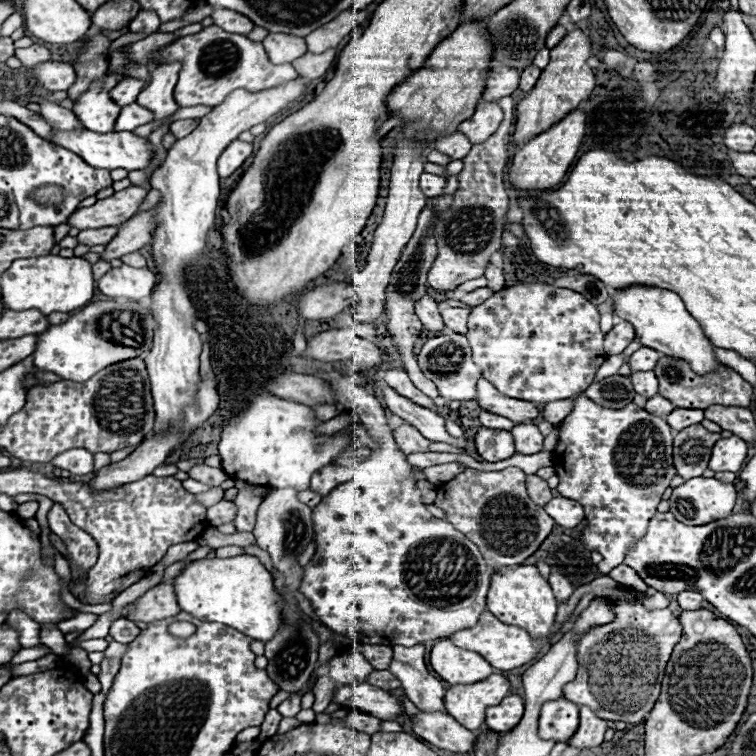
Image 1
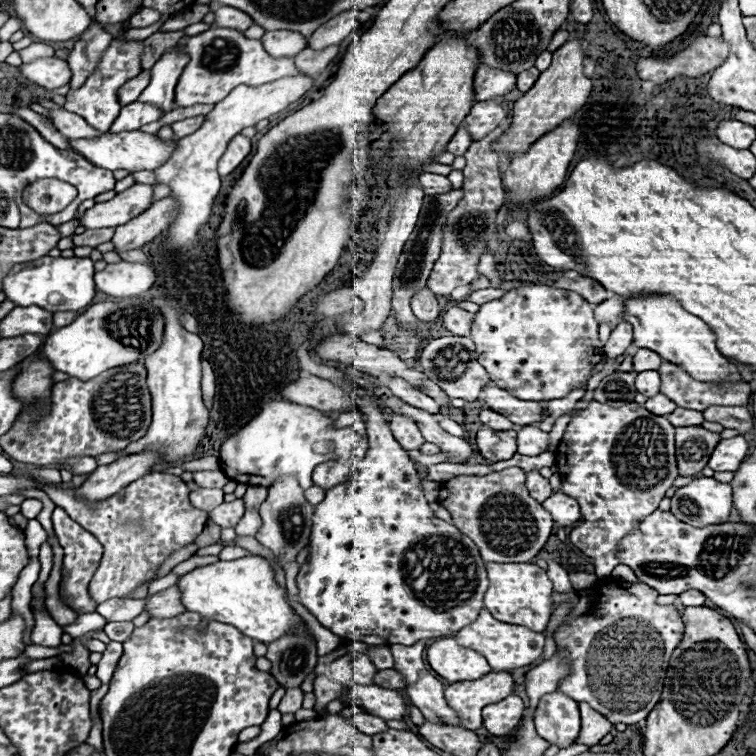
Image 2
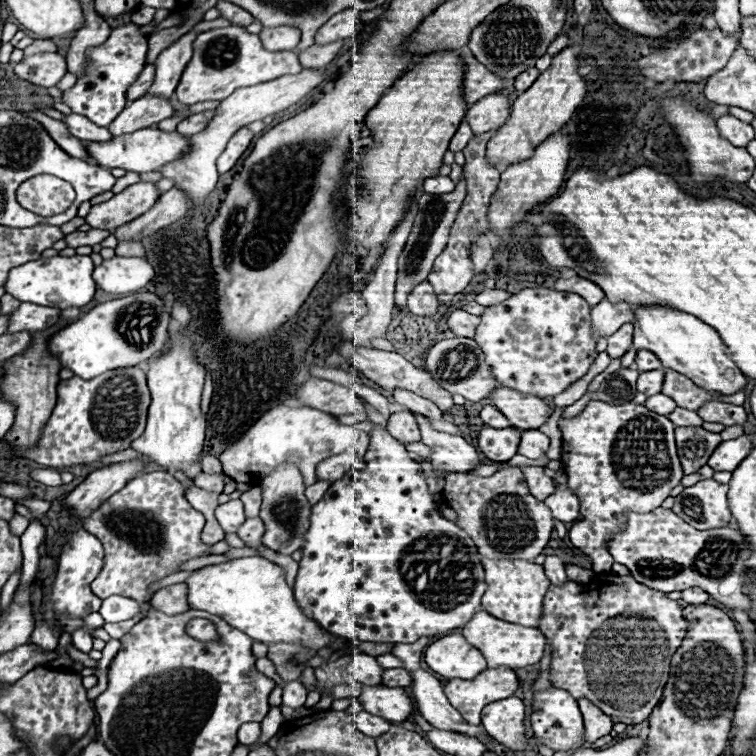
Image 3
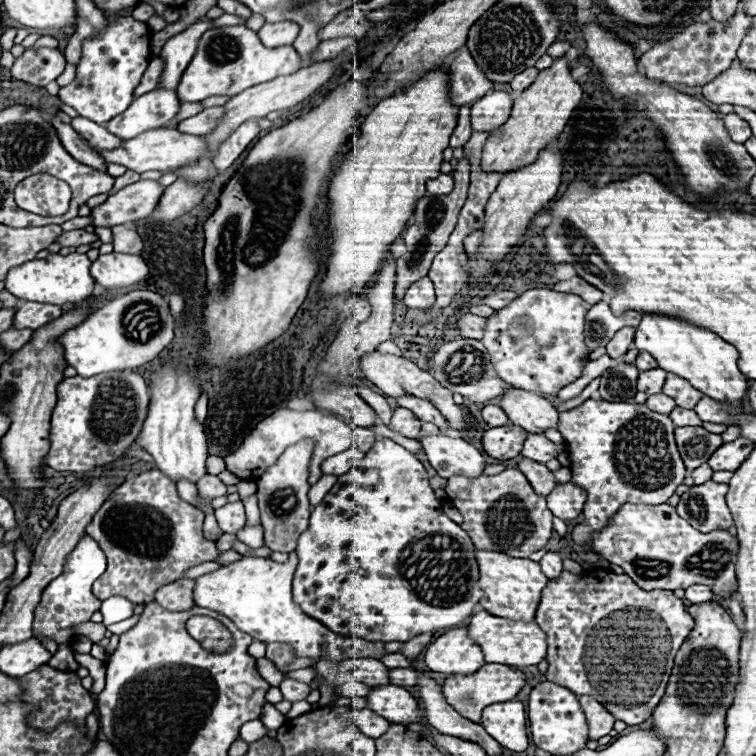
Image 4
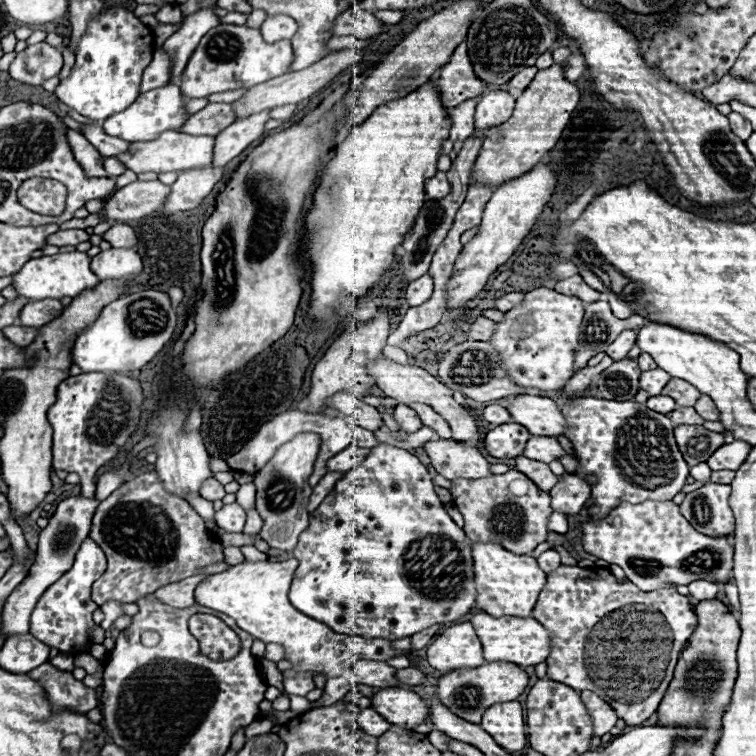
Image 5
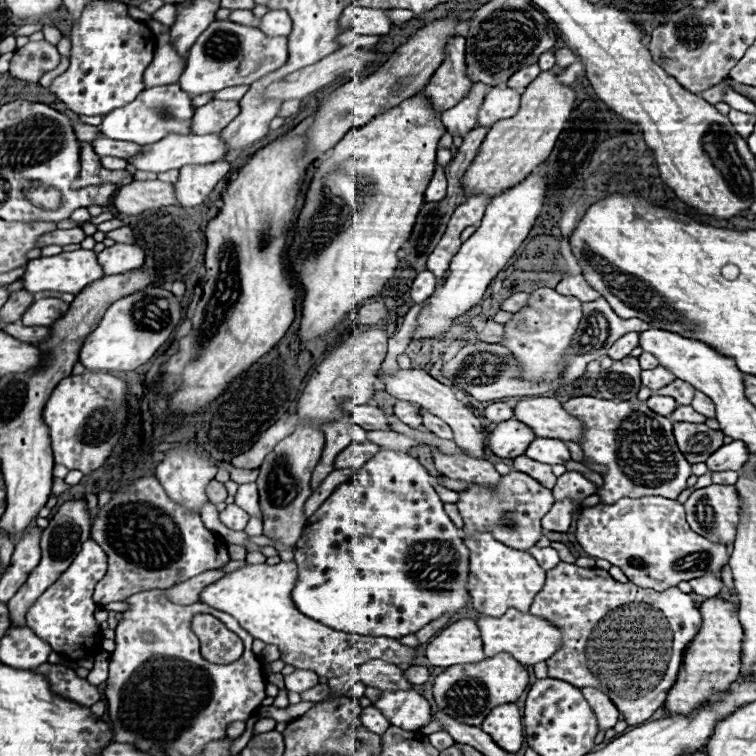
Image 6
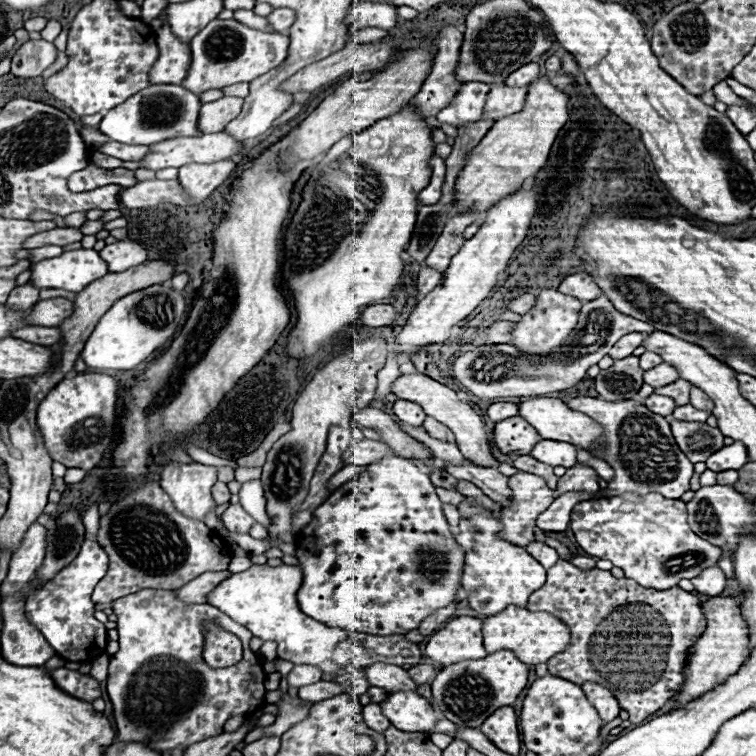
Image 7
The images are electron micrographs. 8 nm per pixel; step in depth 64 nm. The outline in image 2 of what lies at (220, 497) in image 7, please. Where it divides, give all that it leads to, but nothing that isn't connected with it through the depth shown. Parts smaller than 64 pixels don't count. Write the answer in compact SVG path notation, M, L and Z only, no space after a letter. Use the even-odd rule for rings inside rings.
M198 470L192 472L192 478L202 488L222 488L228 482L228 476L222 470Z

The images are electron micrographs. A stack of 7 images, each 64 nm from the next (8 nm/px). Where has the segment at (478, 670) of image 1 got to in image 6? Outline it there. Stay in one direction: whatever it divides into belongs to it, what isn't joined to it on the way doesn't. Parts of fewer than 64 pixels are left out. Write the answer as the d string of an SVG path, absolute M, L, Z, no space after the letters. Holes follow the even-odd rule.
M458 620L444 628L426 648L432 666L450 668L456 664L476 664L484 660L480 632L474 620Z

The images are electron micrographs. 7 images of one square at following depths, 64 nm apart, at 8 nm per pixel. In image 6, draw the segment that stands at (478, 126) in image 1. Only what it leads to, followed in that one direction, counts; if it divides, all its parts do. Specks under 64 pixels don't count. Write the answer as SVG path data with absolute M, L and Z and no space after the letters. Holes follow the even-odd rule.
M490 88L480 110L478 110L478 124L492 126L498 120L510 118L516 114L520 106L520 94L512 88Z

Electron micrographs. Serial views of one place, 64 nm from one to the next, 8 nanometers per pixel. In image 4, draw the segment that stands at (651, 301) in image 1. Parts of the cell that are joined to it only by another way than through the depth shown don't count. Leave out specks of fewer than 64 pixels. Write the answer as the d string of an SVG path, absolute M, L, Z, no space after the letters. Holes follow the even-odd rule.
M642 314L642 322L636 328L636 336L634 336L634 346L640 352L644 350L650 352L658 360L658 366L662 370L674 372L690 380L690 384L696 386L706 396L742 408L742 398L748 388L748 378L736 366L738 352L710 330L704 330L702 326L696 326L688 320L680 320L674 316Z

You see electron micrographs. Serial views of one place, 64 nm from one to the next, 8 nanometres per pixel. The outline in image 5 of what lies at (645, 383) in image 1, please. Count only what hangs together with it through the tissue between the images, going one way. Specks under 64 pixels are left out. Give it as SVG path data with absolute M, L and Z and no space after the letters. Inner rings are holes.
M660 368L646 370L646 372L642 372L642 376L640 376L640 388L646 390L650 396L656 396L656 394L660 394L660 390L666 386L668 380L670 380L670 374L666 374L666 372L660 370Z

